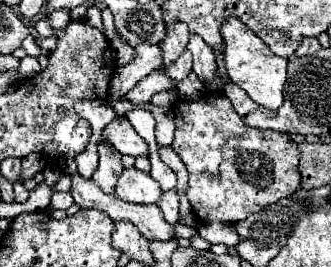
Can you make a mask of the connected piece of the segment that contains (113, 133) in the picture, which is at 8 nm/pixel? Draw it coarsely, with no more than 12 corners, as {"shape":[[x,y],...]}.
{"shape":[[127,117],[103,129],[103,141],[121,155],[149,155],[147,143]]}

